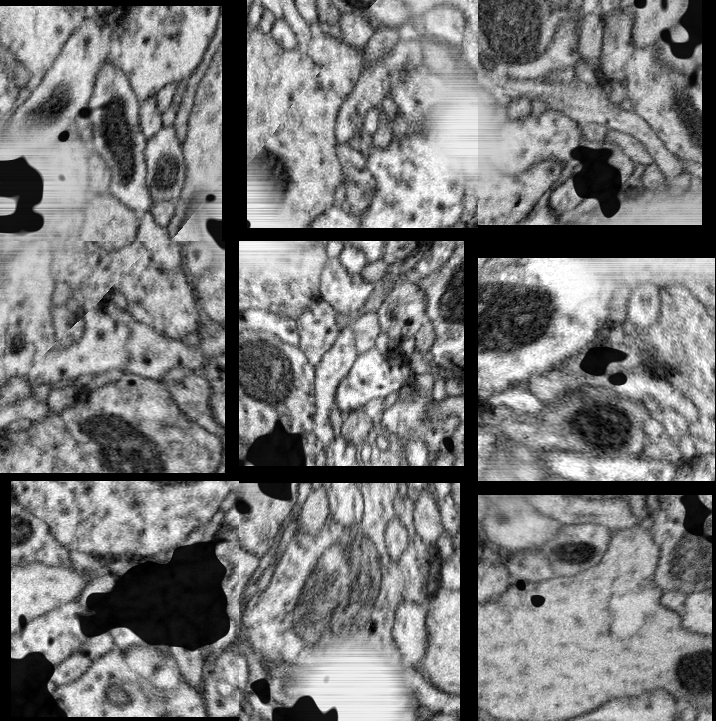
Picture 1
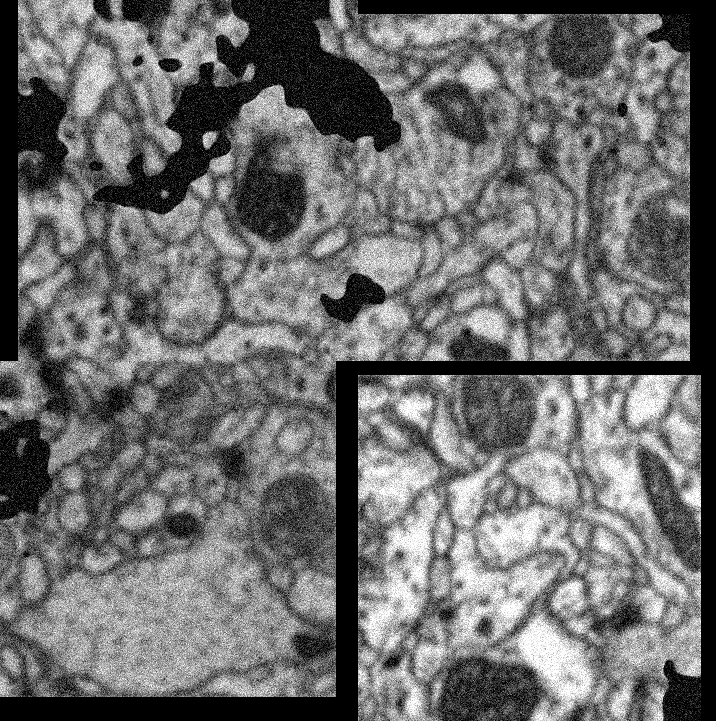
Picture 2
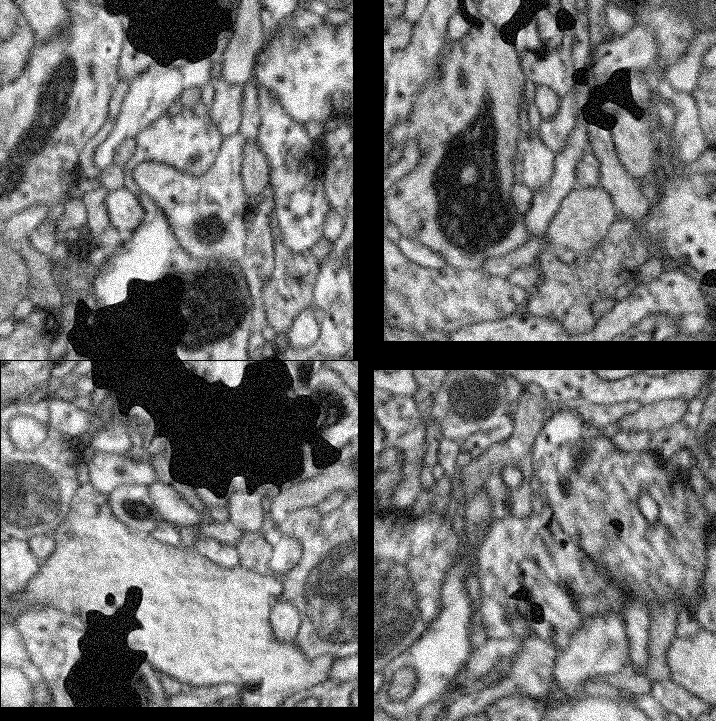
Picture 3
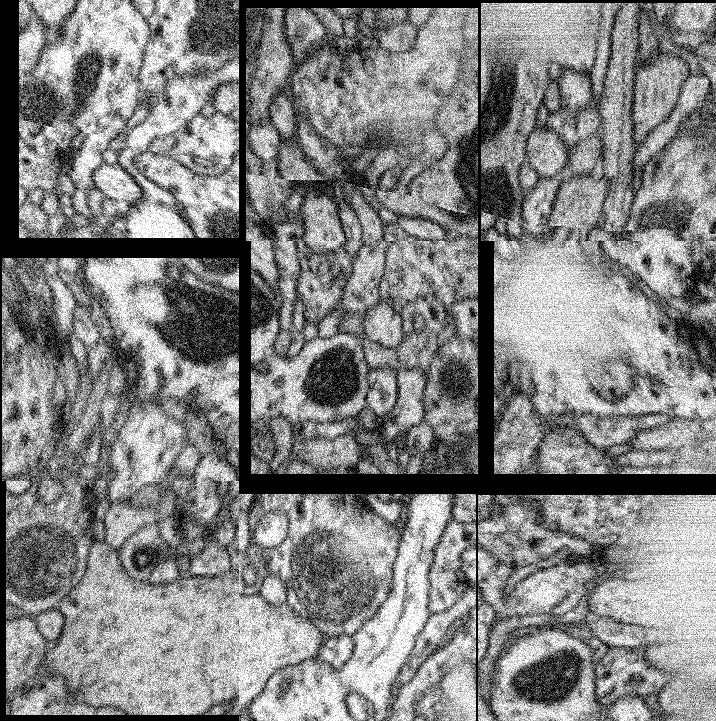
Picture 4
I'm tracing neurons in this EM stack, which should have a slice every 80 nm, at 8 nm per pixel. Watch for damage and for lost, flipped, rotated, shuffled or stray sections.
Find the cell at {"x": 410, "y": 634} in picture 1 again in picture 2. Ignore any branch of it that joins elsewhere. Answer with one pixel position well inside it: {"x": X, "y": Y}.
{"x": 34, "y": 581}

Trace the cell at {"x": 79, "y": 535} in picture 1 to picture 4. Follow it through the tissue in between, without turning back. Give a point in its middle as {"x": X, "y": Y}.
{"x": 597, "y": 512}

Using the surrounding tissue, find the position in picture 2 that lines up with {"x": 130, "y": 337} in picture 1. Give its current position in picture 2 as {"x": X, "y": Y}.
{"x": 160, "y": 350}

